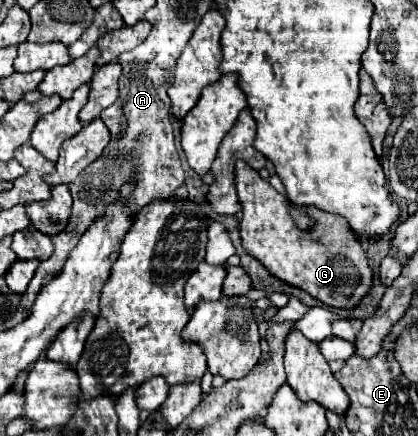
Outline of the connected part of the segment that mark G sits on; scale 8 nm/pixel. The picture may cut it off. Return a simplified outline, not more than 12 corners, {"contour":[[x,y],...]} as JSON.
{"contour":[[236,160],[240,236],[274,276],[352,308],[372,270],[346,218]]}

